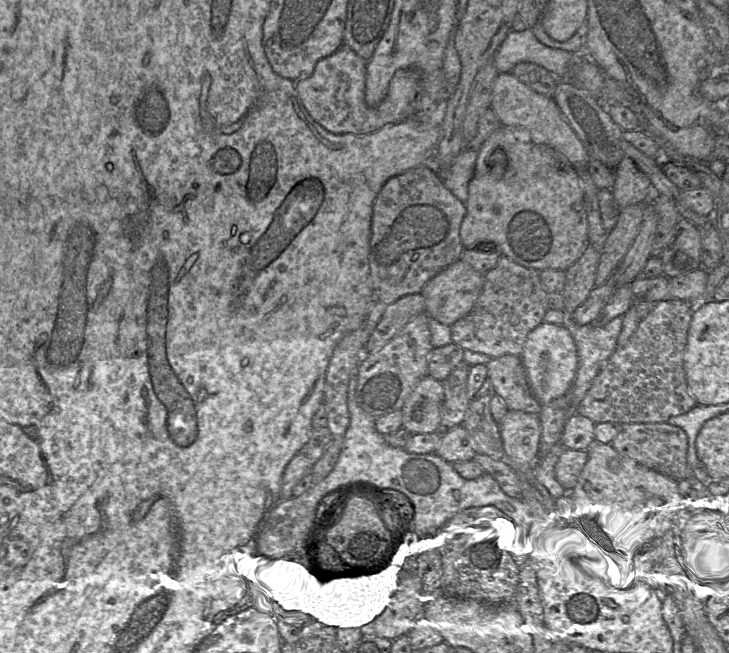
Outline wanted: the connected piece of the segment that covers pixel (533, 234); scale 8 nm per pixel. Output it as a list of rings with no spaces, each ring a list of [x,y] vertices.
[[[501,126],[483,142],[478,150],[475,175],[469,183],[466,215],[460,226],[464,248],[494,246],[526,268],[566,271],[590,245],[584,192],[575,168],[567,158],[545,144],[532,142],[521,129]]]

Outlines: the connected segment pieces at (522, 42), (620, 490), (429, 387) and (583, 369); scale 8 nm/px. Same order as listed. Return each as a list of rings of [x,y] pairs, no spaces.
[[[532,28],[524,31],[510,29],[492,61],[498,73],[511,73],[516,64],[530,62],[544,67],[561,79],[565,77],[575,55],[578,54],[542,44],[535,37]]]
[[[594,440],[587,453],[588,461],[570,496],[576,534],[583,545],[583,551],[606,573],[611,585],[617,589],[627,589],[634,584],[631,571],[645,552],[659,546],[663,538],[673,538],[674,533],[679,533],[681,537],[682,530],[690,520],[683,502],[683,489],[677,481],[619,454],[611,444]]]
[[[426,375],[406,398],[402,408],[402,428],[411,434],[437,432],[444,402],[440,381]]]
[[[547,310],[543,322],[563,325],[574,338],[577,352],[578,352],[578,369],[573,385],[570,389],[570,405],[571,415],[577,413],[577,407],[585,397],[587,391],[591,387],[594,379],[601,371],[602,367],[615,351],[617,347],[617,338],[622,330],[623,317],[619,316],[606,324],[598,322],[590,323],[587,325],[578,325],[572,317],[572,313],[564,310]]]

